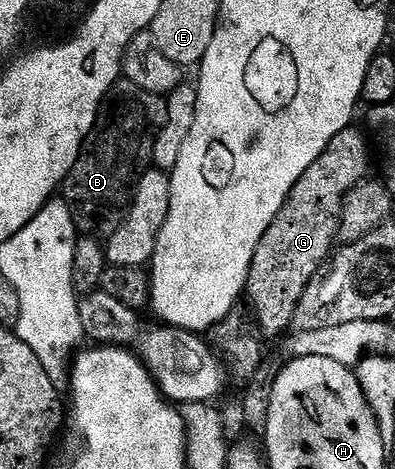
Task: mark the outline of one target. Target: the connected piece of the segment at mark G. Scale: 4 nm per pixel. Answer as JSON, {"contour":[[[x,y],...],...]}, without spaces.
{"contour":[[[347,128],[336,136],[332,136],[328,148],[318,157],[316,164],[312,164],[312,168],[308,168],[308,172],[304,172],[304,176],[300,176],[300,180],[296,180],[288,200],[284,200],[284,208],[280,208],[276,220],[272,220],[268,232],[264,232],[264,236],[252,256],[244,298],[249,309],[256,315],[258,329],[263,335],[271,334],[272,337],[281,339],[293,327],[294,307],[298,305],[300,290],[290,282],[310,284],[319,277],[320,271],[327,265],[328,259],[335,249],[338,224],[342,220],[342,205],[348,192],[353,186],[359,186],[360,183],[367,181],[369,174],[366,173],[370,170],[371,143],[368,138],[368,143],[366,143],[365,136],[354,129]]]}

